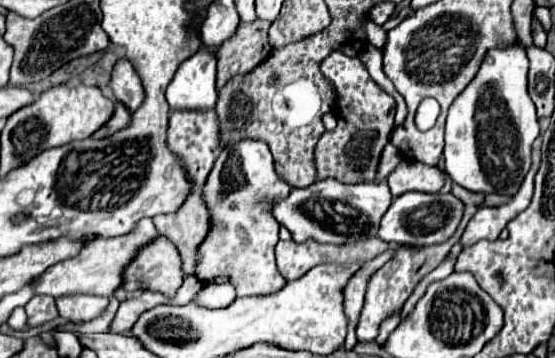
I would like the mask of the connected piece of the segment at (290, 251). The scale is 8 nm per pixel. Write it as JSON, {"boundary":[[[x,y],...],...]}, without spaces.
{"boundary":[[[377,237],[351,245],[329,245],[319,241],[303,241],[303,243],[279,241],[275,255],[281,275],[285,279],[299,279],[315,265],[331,261],[343,265],[349,265],[351,261],[367,263],[387,249],[389,245],[385,241],[379,241]]]}

